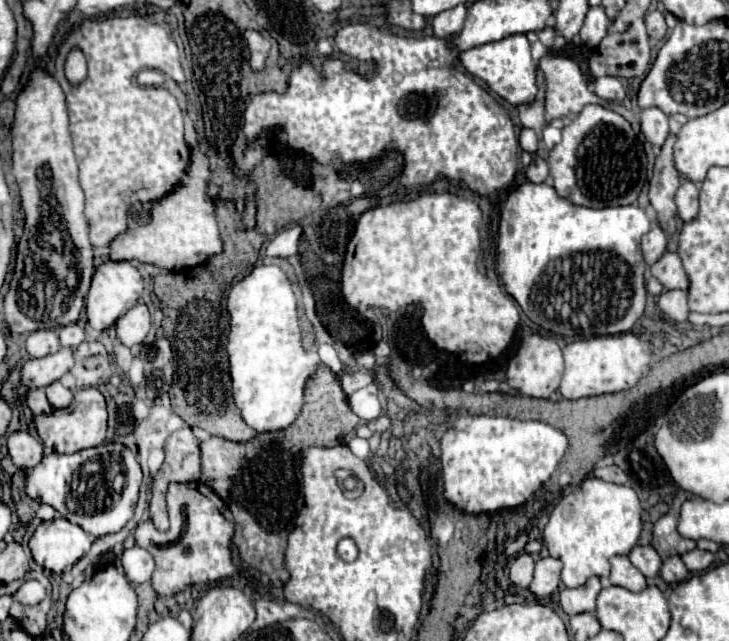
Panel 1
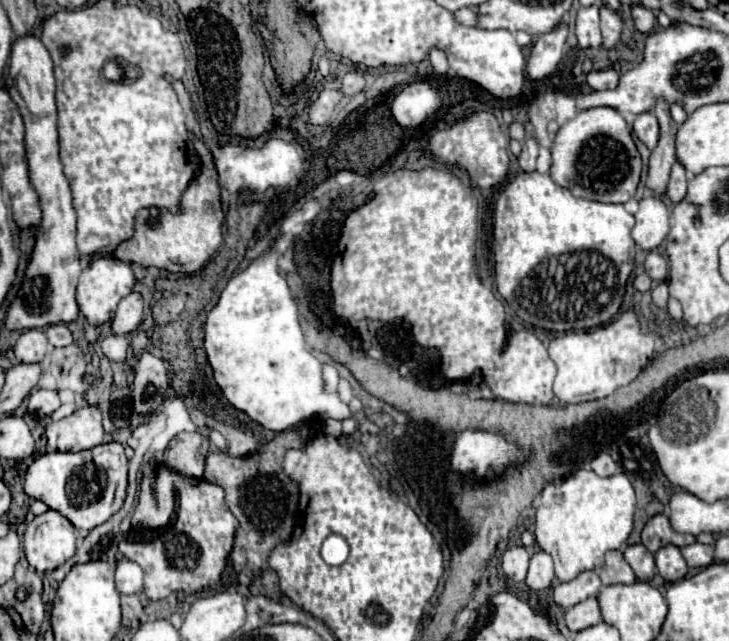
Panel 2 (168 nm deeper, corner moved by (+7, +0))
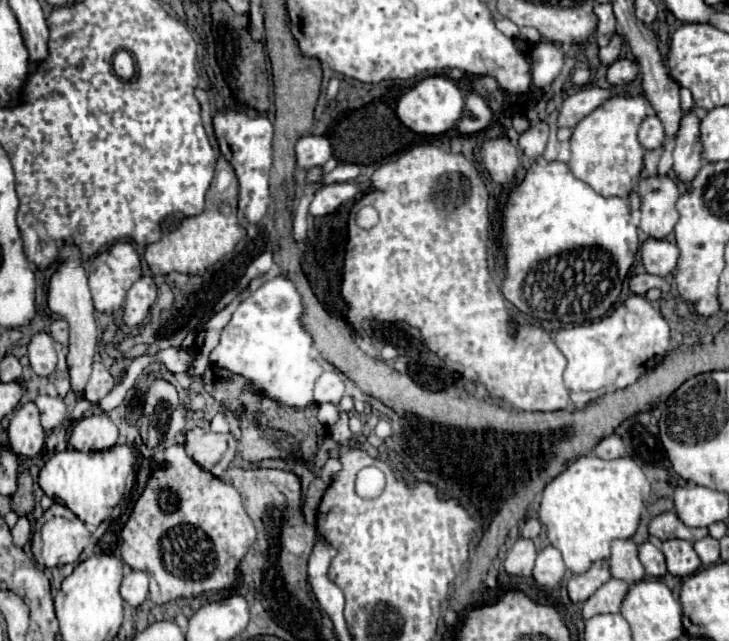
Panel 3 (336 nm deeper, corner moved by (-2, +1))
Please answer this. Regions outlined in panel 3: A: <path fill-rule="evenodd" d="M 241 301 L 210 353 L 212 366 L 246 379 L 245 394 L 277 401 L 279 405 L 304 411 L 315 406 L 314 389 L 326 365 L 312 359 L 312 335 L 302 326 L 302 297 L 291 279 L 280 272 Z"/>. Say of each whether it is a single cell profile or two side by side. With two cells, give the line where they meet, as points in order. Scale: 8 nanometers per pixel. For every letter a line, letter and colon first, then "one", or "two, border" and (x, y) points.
A: one

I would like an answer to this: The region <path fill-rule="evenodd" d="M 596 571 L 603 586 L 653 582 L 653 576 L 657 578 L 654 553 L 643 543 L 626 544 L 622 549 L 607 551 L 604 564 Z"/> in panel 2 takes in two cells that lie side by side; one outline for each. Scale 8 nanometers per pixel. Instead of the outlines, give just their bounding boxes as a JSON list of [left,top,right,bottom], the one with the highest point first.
[[622,543,657,582],[596,549,635,586]]

